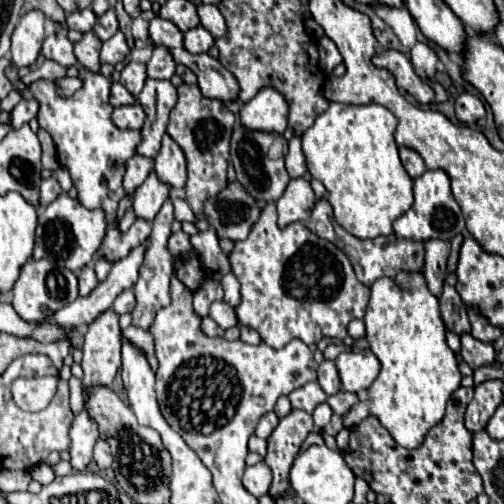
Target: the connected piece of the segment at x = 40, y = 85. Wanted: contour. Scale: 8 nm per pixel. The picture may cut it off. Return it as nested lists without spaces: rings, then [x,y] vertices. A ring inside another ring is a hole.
[[[15,64],[9,66],[9,80],[11,80],[13,88],[21,96],[33,96],[39,102],[39,114],[37,114],[39,126],[51,134],[61,166],[65,166],[71,172],[71,180],[73,180],[75,188],[79,190],[77,200],[85,208],[103,208],[105,210],[109,228],[107,228],[101,252],[109,262],[115,262],[115,260],[127,256],[131,248],[143,244],[151,232],[151,224],[141,218],[135,220],[135,224],[129,228],[127,234],[121,234],[113,226],[117,204],[125,196],[125,190],[123,190],[125,164],[127,164],[129,156],[133,156],[133,152],[141,144],[141,130],[121,130],[113,124],[113,120],[111,120],[113,106],[107,100],[107,94],[111,88],[109,78],[105,78],[101,74],[93,74],[85,68],[79,68],[79,78],[83,80],[83,88],[77,94],[63,98],[57,94],[55,82],[41,78],[37,82],[25,86],[23,80],[17,76],[17,66]]]

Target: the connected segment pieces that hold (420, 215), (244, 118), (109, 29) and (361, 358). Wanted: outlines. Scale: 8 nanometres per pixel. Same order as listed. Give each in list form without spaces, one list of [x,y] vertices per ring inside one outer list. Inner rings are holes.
[[[425,170],[419,178],[415,178],[413,192],[415,192],[415,202],[413,202],[411,210],[393,222],[395,234],[399,238],[411,238],[411,240],[419,240],[419,242],[429,240],[429,238],[451,240],[453,236],[457,236],[465,230],[465,218],[461,214],[457,200],[451,194],[449,176],[445,174],[445,170]]]
[[[263,88],[239,112],[241,126],[259,132],[283,134],[287,128],[287,102],[273,88]]]
[[[111,8],[109,12],[105,12],[103,16],[99,16],[93,32],[97,32],[97,36],[105,42],[109,40],[115,32],[117,32],[117,16],[115,16],[115,10]]]
[[[361,350],[361,352],[341,352],[335,360],[343,390],[347,392],[361,392],[367,390],[369,384],[377,378],[377,372],[381,372],[381,362],[373,352]]]

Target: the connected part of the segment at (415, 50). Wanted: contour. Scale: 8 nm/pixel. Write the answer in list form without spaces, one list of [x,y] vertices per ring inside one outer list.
[[[417,42],[411,48],[411,62],[413,62],[413,68],[415,68],[417,76],[421,76],[421,78],[433,78],[435,76],[437,54],[427,44]]]

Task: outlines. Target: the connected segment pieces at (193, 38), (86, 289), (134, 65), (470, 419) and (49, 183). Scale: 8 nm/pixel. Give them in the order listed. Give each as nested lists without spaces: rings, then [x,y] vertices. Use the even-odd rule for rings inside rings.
[[[197,26],[189,32],[185,32],[185,48],[191,52],[191,54],[199,54],[199,52],[209,52],[209,48],[213,46],[215,38],[203,28],[203,26]]]
[[[87,264],[81,272],[79,272],[79,296],[89,296],[89,292],[93,292],[93,288],[97,288],[99,280],[95,276],[93,264]]]
[[[129,62],[129,64],[123,68],[121,76],[119,76],[119,82],[121,82],[133,96],[139,96],[141,88],[145,86],[145,80],[147,80],[147,76],[145,76],[145,64],[141,64],[141,62]]]
[[[495,378],[495,380],[487,380],[479,386],[475,386],[475,396],[467,406],[465,412],[465,426],[471,432],[479,432],[487,426],[489,418],[493,416],[493,412],[499,408],[503,398],[503,380]]]
[[[53,176],[47,178],[47,180],[43,180],[43,184],[41,184],[41,206],[51,204],[61,192],[63,192],[63,190],[61,190],[59,182],[57,182]]]

